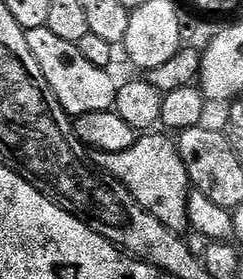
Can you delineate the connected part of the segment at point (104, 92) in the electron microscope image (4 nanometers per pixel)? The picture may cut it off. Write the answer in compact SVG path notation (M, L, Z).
M48 28L26 29L29 51L32 52L37 66L41 66L41 74L45 74L45 82L49 82L49 90L57 94L57 102L74 118L81 114L97 114L110 112L115 106L115 90L117 80L114 80L108 69L93 66L81 55L78 44L65 42L58 34Z

